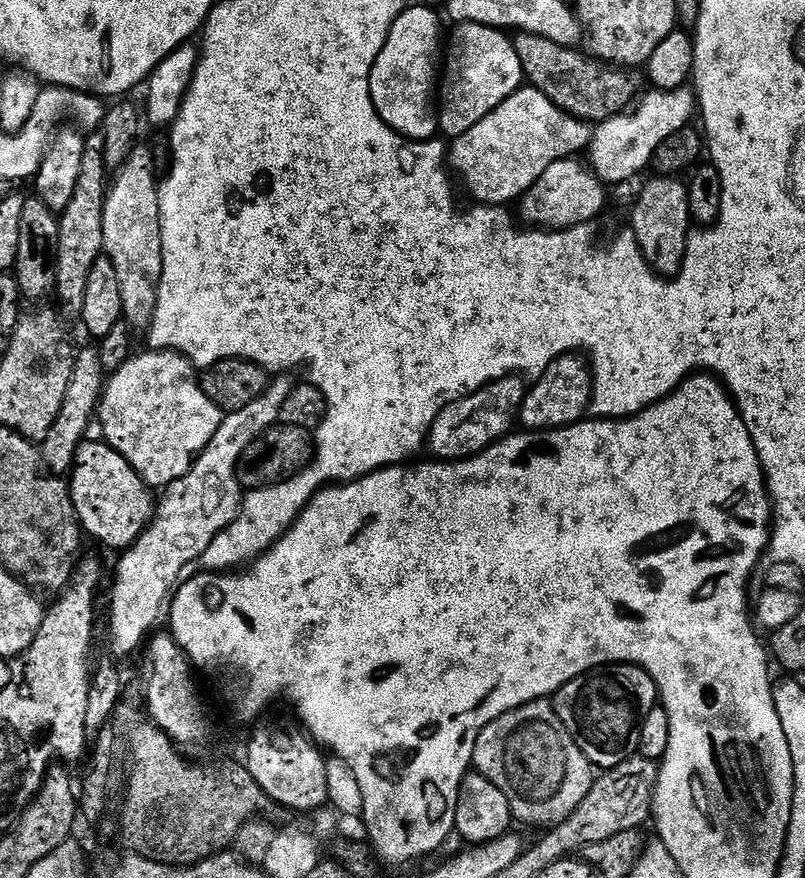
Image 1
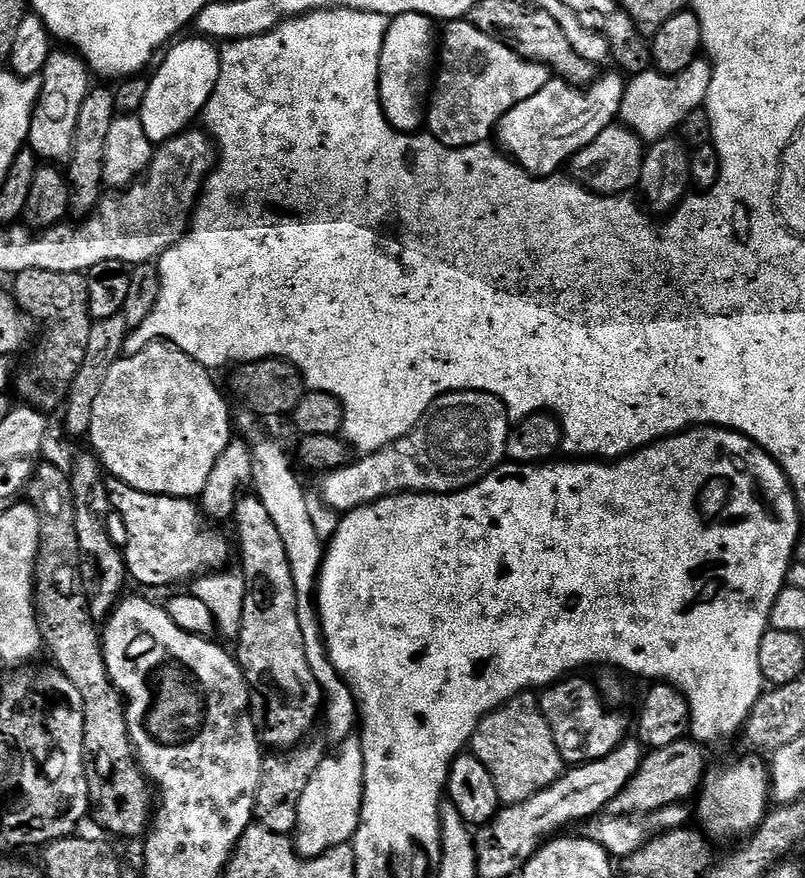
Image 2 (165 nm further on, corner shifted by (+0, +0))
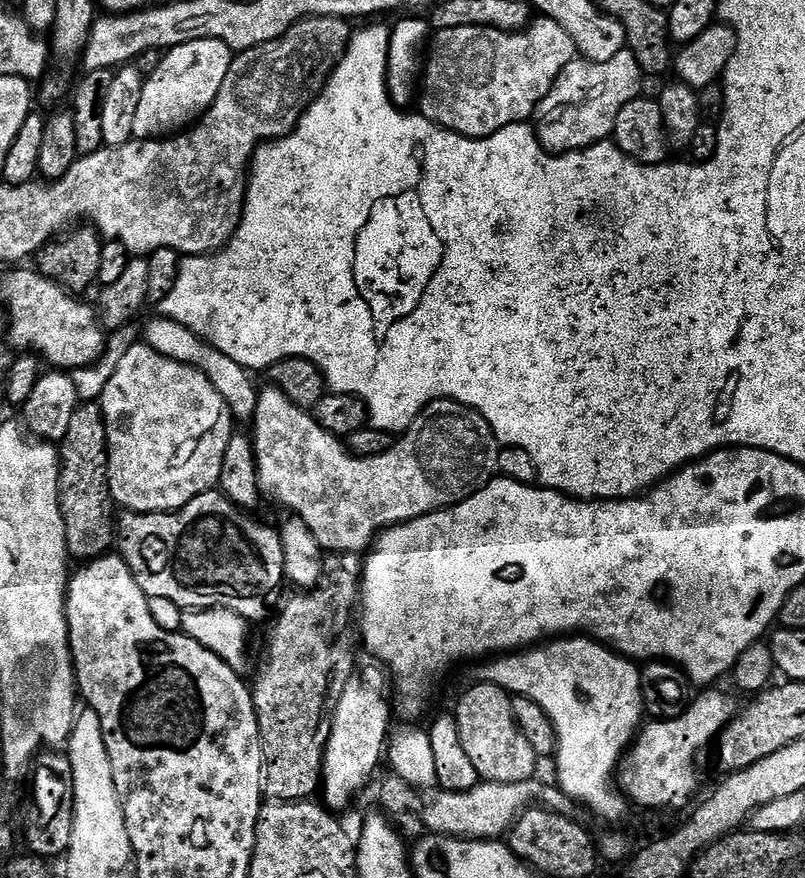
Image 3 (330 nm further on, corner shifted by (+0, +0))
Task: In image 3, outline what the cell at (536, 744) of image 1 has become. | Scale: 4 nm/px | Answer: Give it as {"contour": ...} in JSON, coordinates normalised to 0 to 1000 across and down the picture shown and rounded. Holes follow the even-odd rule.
{"contour":[[[591,777],[588,784],[573,790],[564,814],[569,836],[574,836],[574,851],[584,868],[589,868],[589,877],[594,877],[598,890],[653,891],[667,883],[666,855],[653,843],[653,836],[648,836],[639,818],[636,793],[624,781]]]}

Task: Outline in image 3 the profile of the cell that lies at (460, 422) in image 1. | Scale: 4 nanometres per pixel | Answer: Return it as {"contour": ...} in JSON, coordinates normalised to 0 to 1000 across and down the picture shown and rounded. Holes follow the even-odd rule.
{"contour":[[[333,440],[333,443],[327,443],[323,446],[323,452],[320,453],[320,462],[318,464],[318,473],[316,475],[316,484],[318,483],[318,492],[316,491],[316,505],[318,508],[318,526],[320,528],[320,549],[323,550],[324,562],[329,566],[339,565],[340,568],[344,569],[345,573],[349,574],[353,579],[359,579],[361,587],[375,593],[381,601],[385,604],[385,608],[390,608],[390,613],[398,620],[398,623],[406,626],[409,630],[412,629],[447,629],[451,630],[453,625],[458,623],[463,618],[465,612],[473,604],[478,601],[486,601],[489,597],[502,597],[506,592],[513,592],[514,590],[519,590],[520,588],[528,588],[529,585],[534,585],[535,583],[544,583],[549,579],[559,579],[563,574],[569,573],[570,569],[576,569],[579,566],[586,564],[588,560],[593,560],[594,557],[601,555],[602,551],[606,550],[607,547],[612,546],[617,541],[619,534],[616,532],[616,527],[619,526],[619,517],[621,516],[622,507],[619,502],[616,502],[616,495],[614,494],[614,490],[609,485],[609,481],[604,481],[604,476],[599,476],[599,472],[594,472],[594,467],[589,467],[584,462],[579,462],[578,460],[570,460],[566,456],[553,456],[550,453],[545,456],[535,456],[535,458],[529,461],[518,474],[512,477],[512,483],[503,487],[499,495],[488,505],[487,510],[484,513],[480,513],[480,517],[470,517],[465,522],[455,522],[453,519],[439,519],[436,515],[432,514],[429,502],[424,500],[421,497],[411,497],[406,490],[400,486],[393,479],[391,473],[386,468],[371,465],[370,462],[365,462],[365,458],[360,458],[360,453],[355,453],[355,449],[350,449],[350,444],[345,444],[342,440]]]}

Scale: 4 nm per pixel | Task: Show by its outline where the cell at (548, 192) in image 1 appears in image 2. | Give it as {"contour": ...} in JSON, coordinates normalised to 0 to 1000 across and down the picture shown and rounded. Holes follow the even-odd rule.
{"contour":[[[763,139],[733,162],[708,183],[709,204],[717,205],[725,214],[732,214],[742,223],[774,223],[784,220],[798,203],[798,185],[802,172],[801,161],[795,154],[774,139]]]}

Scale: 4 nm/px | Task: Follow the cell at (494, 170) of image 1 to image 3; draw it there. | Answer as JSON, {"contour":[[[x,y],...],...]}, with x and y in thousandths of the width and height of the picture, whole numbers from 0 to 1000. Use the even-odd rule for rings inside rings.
{"contour":[[[783,57],[768,60],[758,71],[739,73],[724,66],[709,68],[696,82],[696,88],[686,95],[670,118],[666,120],[663,129],[663,145],[666,155],[678,172],[687,175],[697,173],[711,173],[723,169],[733,169],[738,164],[754,161],[763,148],[763,139],[768,139],[768,125],[778,121],[778,116],[791,113],[798,92],[798,83],[790,63]]]}

